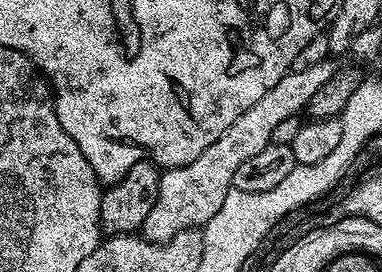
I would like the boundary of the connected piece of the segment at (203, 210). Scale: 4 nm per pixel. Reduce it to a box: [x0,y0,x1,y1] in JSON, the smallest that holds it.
[140,62,336,244]

